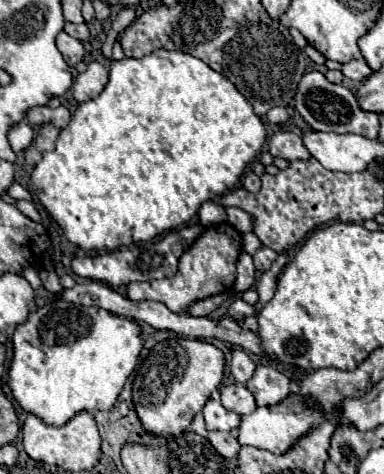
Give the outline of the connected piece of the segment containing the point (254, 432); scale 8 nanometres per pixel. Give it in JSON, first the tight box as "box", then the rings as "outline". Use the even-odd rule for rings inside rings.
{"box":[238,392,326,456],"outline":[[[292,392],[278,406],[256,408],[252,414],[242,416],[242,424],[238,428],[238,432],[240,432],[238,442],[242,446],[264,448],[264,450],[270,450],[272,454],[282,456],[284,452],[288,452],[292,448],[292,444],[296,444],[312,428],[318,428],[324,422],[326,422],[326,414],[320,408],[316,408],[316,400],[312,400],[312,396],[302,396],[298,392]]]}

